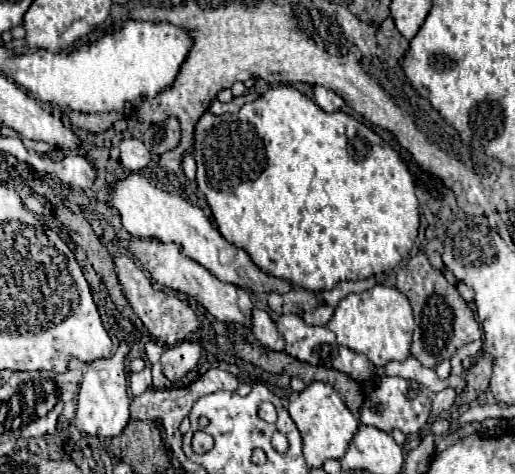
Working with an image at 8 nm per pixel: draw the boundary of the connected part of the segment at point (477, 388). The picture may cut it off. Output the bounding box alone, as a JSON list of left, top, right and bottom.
[460,355,492,403]

